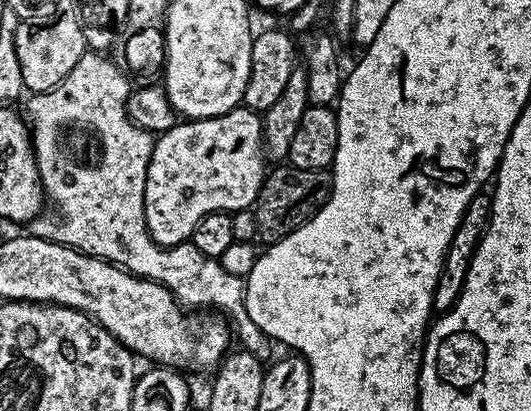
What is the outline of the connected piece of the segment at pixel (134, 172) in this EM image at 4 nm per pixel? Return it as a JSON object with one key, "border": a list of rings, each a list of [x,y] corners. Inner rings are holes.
{"border":[[[87,51],[79,59],[79,63],[75,63],[75,67],[71,67],[71,71],[63,79],[63,83],[59,83],[51,91],[46,93],[34,93],[28,99],[29,101],[29,117],[27,113],[27,121],[31,126],[31,136],[33,138],[33,153],[37,157],[37,170],[39,171],[39,179],[41,180],[41,188],[45,191],[48,204],[53,205],[53,209],[61,217],[48,217],[42,215],[28,222],[27,229],[32,236],[42,237],[48,241],[54,241],[60,245],[66,245],[72,249],[77,249],[80,253],[86,253],[88,257],[98,257],[104,261],[109,261],[112,265],[120,265],[122,269],[126,269],[129,273],[134,273],[136,277],[145,277],[148,281],[157,281],[161,285],[165,285],[173,292],[174,297],[181,302],[182,306],[188,307],[193,311],[220,311],[227,315],[228,320],[235,326],[235,333],[241,336],[241,341],[246,350],[251,353],[256,353],[257,358],[262,363],[269,363],[274,360],[275,353],[272,353],[271,342],[265,334],[259,331],[259,327],[255,327],[255,323],[251,323],[251,319],[247,315],[247,307],[245,306],[245,282],[242,278],[236,277],[233,274],[228,274],[221,266],[220,260],[216,257],[208,257],[203,255],[203,251],[199,251],[192,243],[183,245],[156,245],[151,239],[151,235],[147,231],[147,223],[145,222],[145,184],[147,183],[147,167],[151,163],[151,155],[153,154],[153,142],[155,140],[154,134],[148,133],[146,129],[140,129],[139,126],[134,125],[132,119],[127,115],[127,99],[131,92],[131,81],[127,76],[124,68],[116,60],[108,61],[106,54],[101,51]],[[68,125],[82,125],[85,129],[90,129],[91,132],[97,133],[97,141],[101,144],[101,158],[98,159],[94,165],[84,165],[81,161],[76,161],[71,154],[65,153],[65,149],[61,146],[61,132],[64,131]]]}

